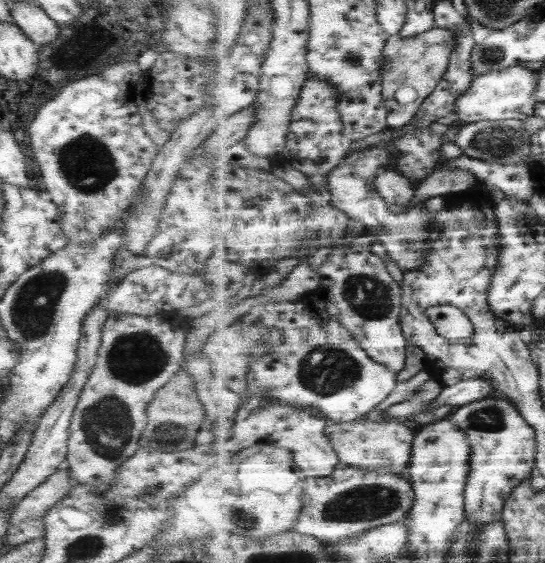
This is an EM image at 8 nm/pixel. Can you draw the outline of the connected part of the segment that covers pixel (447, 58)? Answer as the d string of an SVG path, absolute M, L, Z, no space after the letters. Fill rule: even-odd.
M435 28L433 31L427 31L423 35L415 35L415 38L405 39L399 35L393 35L390 37L390 42L385 45L384 59L387 60L388 67L391 71L387 71L385 75L382 75L384 81L384 98L386 99L386 106L390 108L390 117L388 123L393 128L400 128L403 125L411 123L415 117L418 117L421 111L421 106L437 90L437 87L444 81L447 75L447 71L450 70L451 57L455 53L455 47L459 45L459 29ZM412 86L418 92L418 98L410 104L403 104L397 101L397 91L401 87Z

